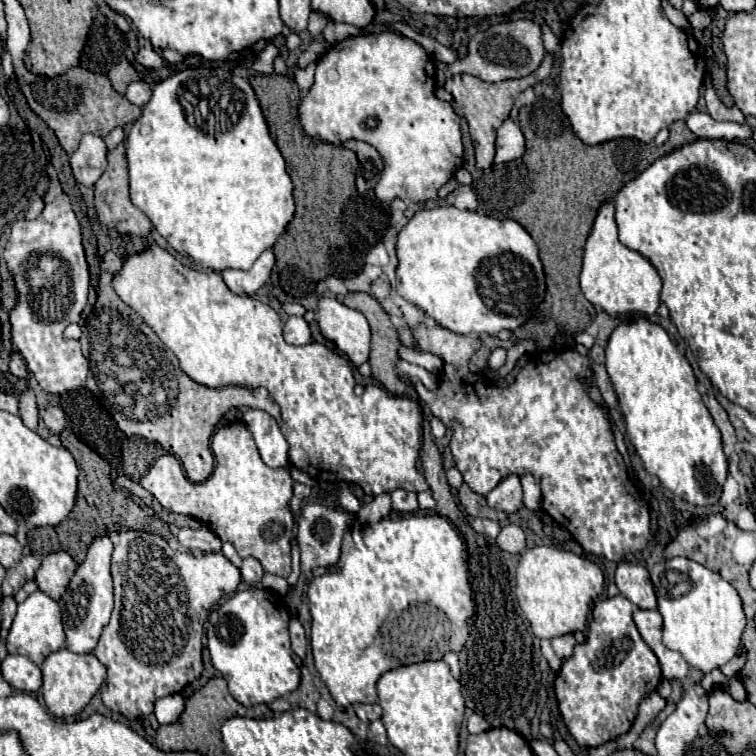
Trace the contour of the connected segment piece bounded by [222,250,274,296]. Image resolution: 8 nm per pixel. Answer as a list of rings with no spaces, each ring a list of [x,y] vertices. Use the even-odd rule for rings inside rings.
[[[266,250],[264,254],[260,254],[260,258],[254,262],[254,266],[250,270],[246,270],[246,272],[224,270],[222,278],[230,292],[254,296],[256,290],[268,282],[272,266],[274,266],[274,254],[272,254],[272,250]]]

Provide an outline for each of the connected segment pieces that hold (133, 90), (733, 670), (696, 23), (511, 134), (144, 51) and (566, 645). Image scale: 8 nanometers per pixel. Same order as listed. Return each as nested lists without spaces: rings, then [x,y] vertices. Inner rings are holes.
[[[130,82],[128,90],[126,90],[126,98],[136,104],[136,106],[144,106],[152,96],[152,88],[146,82]]]
[[[742,649],[741,655],[736,656],[736,658],[732,658],[730,662],[726,662],[726,666],[724,666],[726,676],[738,676],[738,672],[742,670],[742,666],[744,666],[745,662],[746,650]]]
[[[704,10],[694,12],[692,16],[688,16],[688,20],[690,20],[692,28],[696,28],[696,30],[704,30],[704,28],[708,28],[708,26],[710,26],[710,22],[712,22],[712,18],[710,18]]]
[[[508,118],[504,120],[504,124],[498,130],[496,136],[496,156],[494,162],[502,164],[502,162],[510,162],[516,160],[524,154],[524,136],[520,132],[520,128]]]
[[[150,44],[142,46],[140,52],[136,54],[136,62],[140,62],[146,68],[160,68],[162,66],[162,56],[154,52],[154,48]]]
[[[572,634],[556,636],[556,638],[552,640],[552,648],[554,648],[554,652],[556,652],[556,656],[558,656],[560,660],[566,660],[566,658],[572,654],[574,644],[576,644],[576,640],[574,640]]]

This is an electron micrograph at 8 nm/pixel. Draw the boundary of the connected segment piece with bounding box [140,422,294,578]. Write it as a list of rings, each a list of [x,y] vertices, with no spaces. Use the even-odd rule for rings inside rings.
[[[242,422],[218,428],[212,436],[212,452],[216,456],[214,472],[202,484],[188,480],[180,460],[172,454],[158,458],[140,484],[166,510],[198,518],[222,542],[230,542],[240,558],[254,556],[266,572],[286,578],[290,574],[290,540],[294,536],[294,516],[290,510],[294,480],[288,468],[268,468],[256,450],[250,430]]]

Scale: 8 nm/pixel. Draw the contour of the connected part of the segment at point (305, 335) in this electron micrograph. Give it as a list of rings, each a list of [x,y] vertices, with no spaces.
[[[290,316],[288,322],[284,324],[284,340],[294,346],[310,344],[312,338],[310,338],[310,328],[308,328],[306,320],[298,318],[298,316]]]

